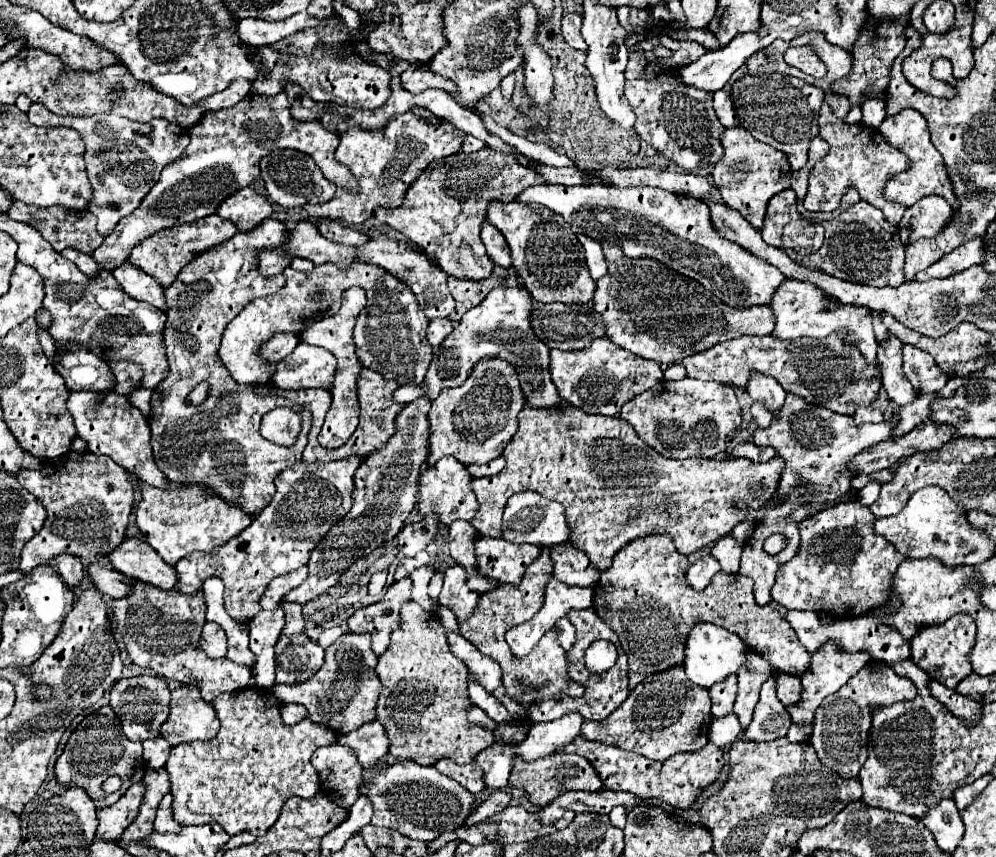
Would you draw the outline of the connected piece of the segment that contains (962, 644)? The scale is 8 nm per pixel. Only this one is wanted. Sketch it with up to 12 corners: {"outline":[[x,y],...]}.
{"outline":[[969,615],[921,629],[911,661],[955,689],[973,673]]}

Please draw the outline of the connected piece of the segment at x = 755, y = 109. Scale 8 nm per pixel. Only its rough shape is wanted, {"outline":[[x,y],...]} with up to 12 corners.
{"outline":[[745,75],[731,99],[741,127],[805,165],[819,87]]}

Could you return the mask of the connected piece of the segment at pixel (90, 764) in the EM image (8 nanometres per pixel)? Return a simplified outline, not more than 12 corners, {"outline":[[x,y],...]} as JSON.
{"outline":[[111,707],[71,733],[55,763],[63,787],[81,787],[97,809],[103,781],[119,797],[145,775],[143,747],[121,735]]}

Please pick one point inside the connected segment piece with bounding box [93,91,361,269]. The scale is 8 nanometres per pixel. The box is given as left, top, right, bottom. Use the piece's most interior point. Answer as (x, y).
(226, 146)

